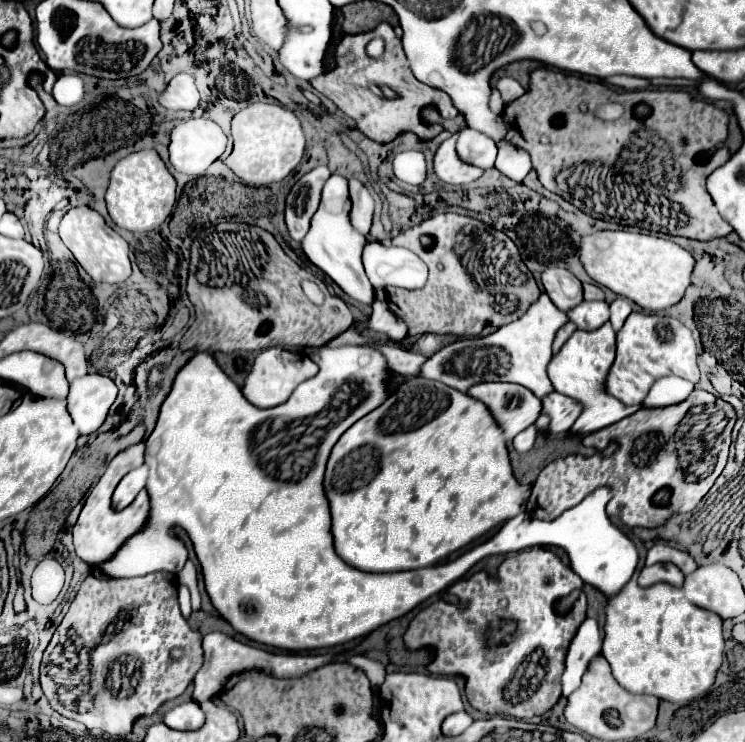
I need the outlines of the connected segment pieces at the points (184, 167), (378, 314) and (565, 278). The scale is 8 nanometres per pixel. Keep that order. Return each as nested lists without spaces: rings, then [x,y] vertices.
[[[189,118],[179,122],[171,132],[169,162],[191,178],[203,176],[205,170],[225,152],[227,136],[207,118]]]
[[[375,300],[375,310],[367,322],[355,324],[357,332],[372,330],[387,335],[391,340],[400,341],[407,336],[408,328],[391,310],[387,300]]]
[[[549,266],[541,274],[541,282],[543,282],[545,292],[551,298],[551,302],[563,312],[575,308],[583,300],[583,286],[581,286],[581,282],[565,268]]]

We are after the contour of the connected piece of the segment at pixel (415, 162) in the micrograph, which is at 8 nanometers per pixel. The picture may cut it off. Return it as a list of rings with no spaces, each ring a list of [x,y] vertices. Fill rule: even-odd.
[[[409,150],[401,152],[393,160],[393,174],[407,184],[421,184],[425,180],[425,158],[423,152]]]

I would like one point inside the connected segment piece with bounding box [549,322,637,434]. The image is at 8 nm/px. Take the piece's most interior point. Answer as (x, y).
(578, 370)

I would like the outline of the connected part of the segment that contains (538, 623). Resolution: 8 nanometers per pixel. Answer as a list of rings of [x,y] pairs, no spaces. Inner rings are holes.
[[[529,548],[529,550],[525,550],[525,552],[519,552],[517,556],[509,556],[509,558],[499,566],[495,578],[489,576],[487,572],[477,572],[477,574],[465,578],[465,580],[455,582],[455,584],[449,588],[449,594],[455,596],[455,602],[437,600],[437,602],[433,602],[431,606],[423,608],[423,610],[411,620],[411,624],[409,624],[403,640],[405,640],[405,646],[407,646],[409,650],[433,648],[435,656],[433,656],[431,664],[427,666],[427,670],[429,670],[431,674],[459,674],[459,676],[465,676],[465,694],[467,694],[467,700],[469,700],[469,704],[471,704],[473,708],[477,708],[479,712],[489,714],[489,716],[495,716],[495,714],[499,716],[499,714],[501,714],[501,716],[509,716],[509,718],[517,718],[517,720],[527,720],[527,718],[533,718],[533,716],[539,716],[539,714],[547,712],[547,710],[559,700],[559,696],[561,696],[561,674],[563,674],[563,668],[565,668],[565,654],[567,654],[569,642],[573,640],[577,628],[579,628],[581,622],[585,620],[585,606],[587,606],[585,594],[579,594],[575,600],[571,598],[571,594],[573,594],[575,590],[581,590],[581,586],[583,586],[581,578],[579,578],[571,568],[567,568],[567,566],[559,560],[559,556],[557,556],[555,552],[551,552],[551,550],[547,550],[547,548]],[[505,618],[513,618],[513,620],[519,624],[513,642],[511,642],[509,646],[499,646],[499,648],[485,644],[485,640],[483,640],[485,630],[487,630],[489,626],[495,626],[495,624],[503,622]]]

